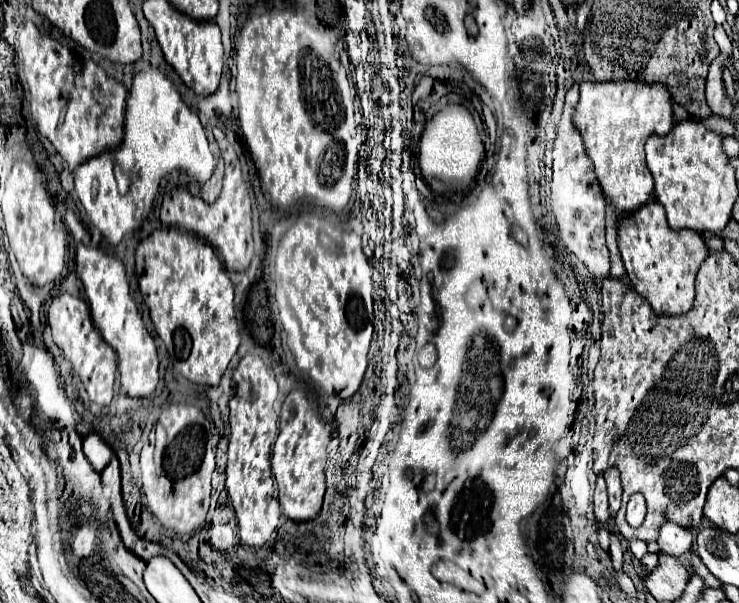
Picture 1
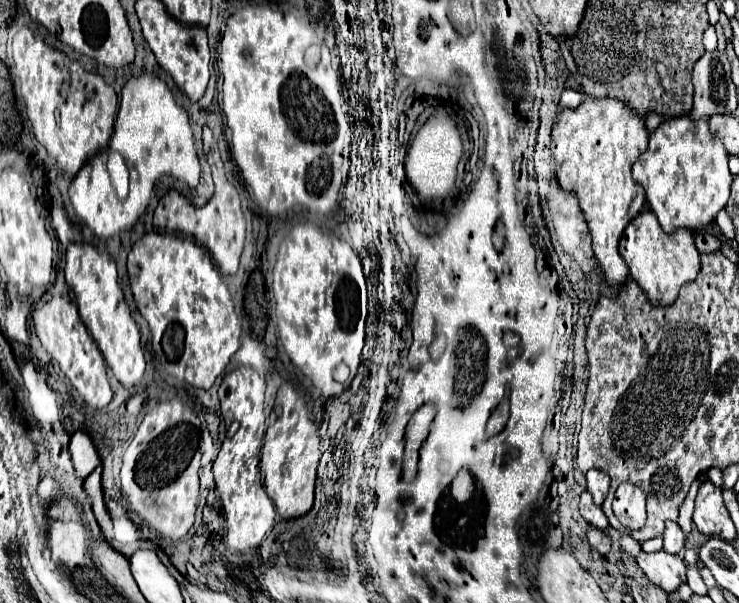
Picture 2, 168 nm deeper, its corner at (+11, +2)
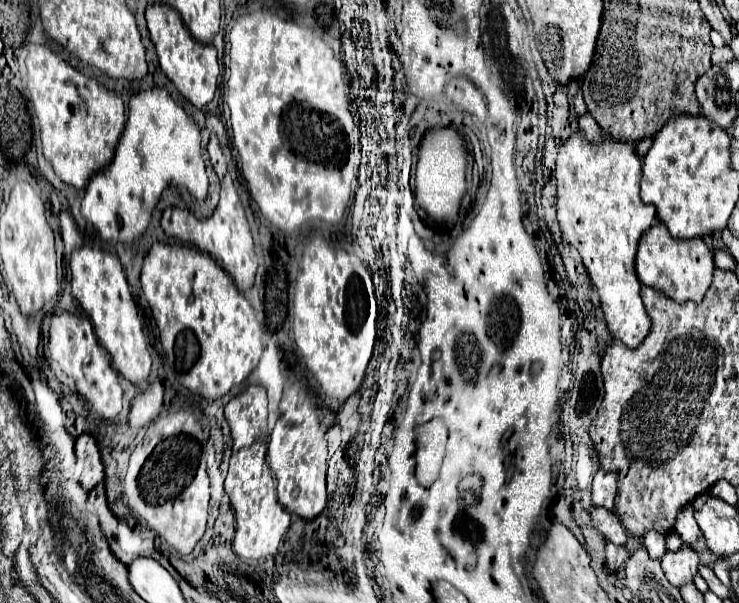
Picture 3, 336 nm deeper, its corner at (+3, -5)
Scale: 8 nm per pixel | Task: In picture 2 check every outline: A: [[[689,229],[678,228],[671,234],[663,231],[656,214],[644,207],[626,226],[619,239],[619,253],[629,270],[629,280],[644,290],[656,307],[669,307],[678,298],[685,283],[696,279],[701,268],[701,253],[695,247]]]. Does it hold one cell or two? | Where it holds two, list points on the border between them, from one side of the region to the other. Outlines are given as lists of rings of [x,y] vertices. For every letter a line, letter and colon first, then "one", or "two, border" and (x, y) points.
A: one

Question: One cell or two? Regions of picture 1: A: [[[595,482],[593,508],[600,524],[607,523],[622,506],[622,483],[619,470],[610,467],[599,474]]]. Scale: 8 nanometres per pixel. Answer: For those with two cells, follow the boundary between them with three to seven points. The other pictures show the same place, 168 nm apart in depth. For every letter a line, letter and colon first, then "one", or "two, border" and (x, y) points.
A: two, border (602, 474), (607, 493), (607, 504), (612, 515)

